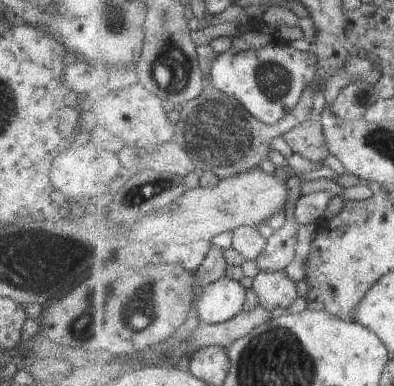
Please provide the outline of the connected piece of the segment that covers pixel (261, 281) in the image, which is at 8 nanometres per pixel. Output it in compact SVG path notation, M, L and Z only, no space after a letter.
M285 269L282 271L259 271L253 277L252 291L257 296L259 305L274 310L277 307L288 308L298 297L296 284L288 278Z

